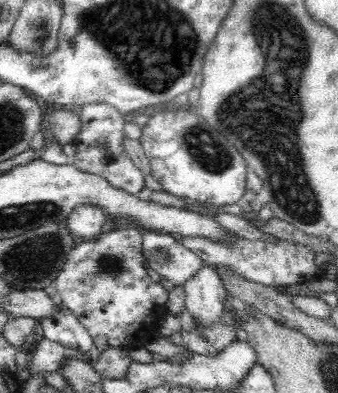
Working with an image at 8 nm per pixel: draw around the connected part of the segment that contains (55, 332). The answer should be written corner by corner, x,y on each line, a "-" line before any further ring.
64,308
61,312
40,321
44,338
64,348
80,350
83,357
88,359
89,351
95,346
92,337
70,310

